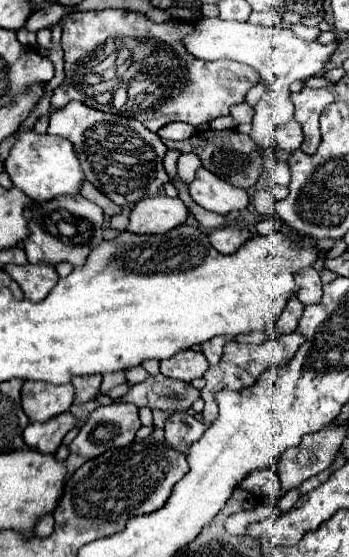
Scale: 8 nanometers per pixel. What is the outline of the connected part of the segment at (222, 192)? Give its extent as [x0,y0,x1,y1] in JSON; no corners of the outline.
[189,169,247,215]

